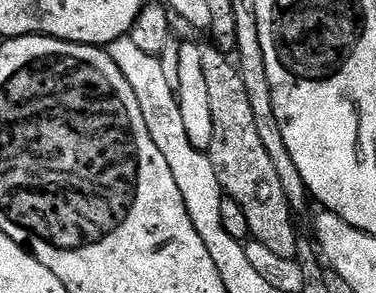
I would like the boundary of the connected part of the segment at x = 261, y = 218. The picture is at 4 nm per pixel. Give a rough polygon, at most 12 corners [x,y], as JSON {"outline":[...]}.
{"outline":[[202,45],[222,192],[253,240],[295,259],[300,234],[238,66]]}

